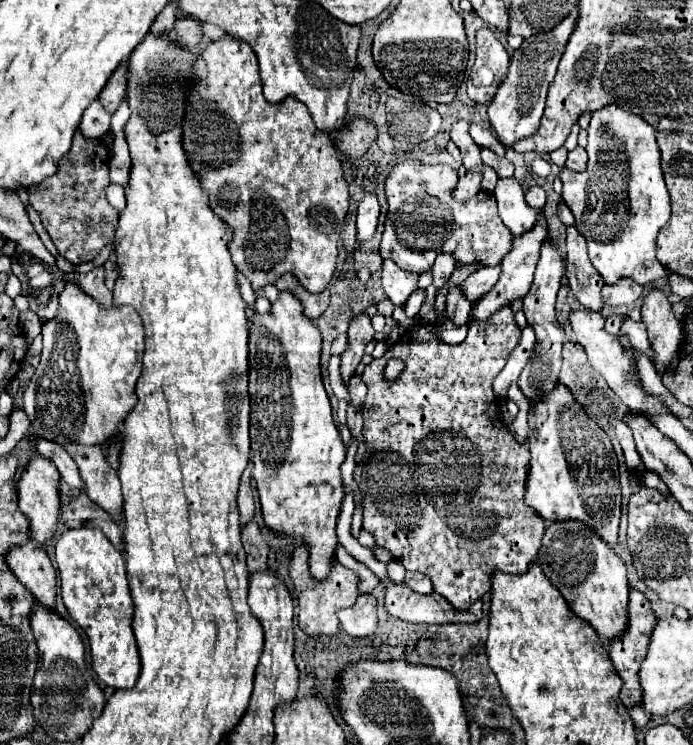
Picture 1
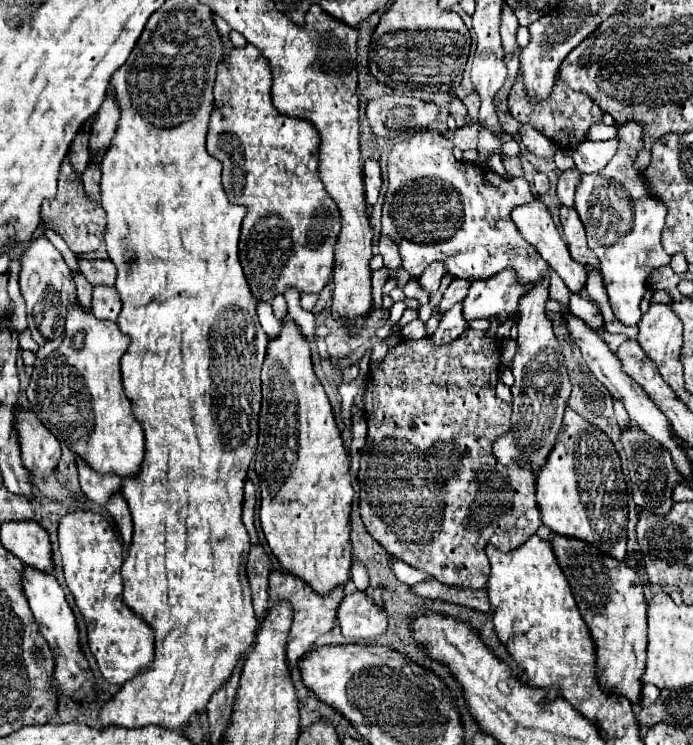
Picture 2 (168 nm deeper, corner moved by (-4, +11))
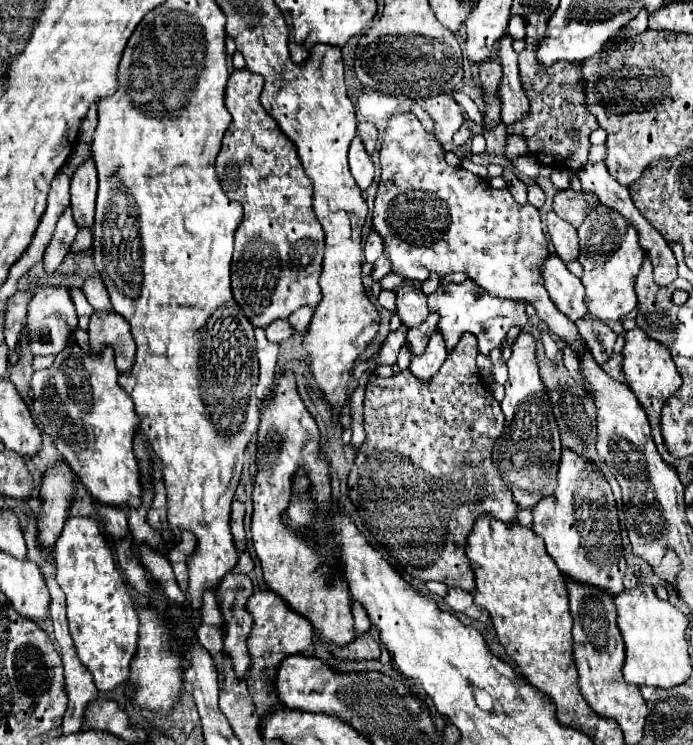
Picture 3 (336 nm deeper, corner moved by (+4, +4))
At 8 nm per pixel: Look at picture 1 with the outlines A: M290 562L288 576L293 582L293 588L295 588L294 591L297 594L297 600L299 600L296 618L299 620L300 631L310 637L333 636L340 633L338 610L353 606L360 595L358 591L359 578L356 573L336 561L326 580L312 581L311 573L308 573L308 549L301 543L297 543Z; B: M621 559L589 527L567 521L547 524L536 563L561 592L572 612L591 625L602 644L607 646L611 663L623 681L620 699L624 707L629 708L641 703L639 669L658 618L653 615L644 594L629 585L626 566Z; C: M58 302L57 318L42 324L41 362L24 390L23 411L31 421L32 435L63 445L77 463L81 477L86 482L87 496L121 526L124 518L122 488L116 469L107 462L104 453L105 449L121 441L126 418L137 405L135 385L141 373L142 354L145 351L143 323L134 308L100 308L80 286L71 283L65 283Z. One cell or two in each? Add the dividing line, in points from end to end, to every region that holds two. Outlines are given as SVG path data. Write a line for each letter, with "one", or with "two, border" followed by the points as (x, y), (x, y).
A: one
B: two, border (632, 588), (629, 591), (627, 627), (621, 635), (612, 640), (607, 646)
C: two, border (63, 445), (71, 441), (105, 448)

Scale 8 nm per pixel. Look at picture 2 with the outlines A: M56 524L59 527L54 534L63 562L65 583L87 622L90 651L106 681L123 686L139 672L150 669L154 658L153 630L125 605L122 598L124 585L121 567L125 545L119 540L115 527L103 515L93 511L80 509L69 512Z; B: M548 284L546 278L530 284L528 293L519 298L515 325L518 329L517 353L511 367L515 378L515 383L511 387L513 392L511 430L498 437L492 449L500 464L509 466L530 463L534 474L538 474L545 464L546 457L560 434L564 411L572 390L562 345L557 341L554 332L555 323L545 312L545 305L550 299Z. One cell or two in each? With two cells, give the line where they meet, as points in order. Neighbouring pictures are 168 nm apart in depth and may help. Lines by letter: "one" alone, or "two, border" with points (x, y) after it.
A: one
B: one

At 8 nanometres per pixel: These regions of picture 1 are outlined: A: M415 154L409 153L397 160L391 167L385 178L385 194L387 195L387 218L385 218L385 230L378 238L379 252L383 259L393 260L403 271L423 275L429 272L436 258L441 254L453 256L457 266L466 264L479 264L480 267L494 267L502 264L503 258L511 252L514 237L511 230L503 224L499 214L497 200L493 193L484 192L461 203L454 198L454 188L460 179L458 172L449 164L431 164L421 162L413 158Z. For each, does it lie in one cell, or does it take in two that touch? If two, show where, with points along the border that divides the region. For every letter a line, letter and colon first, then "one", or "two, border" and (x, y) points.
A: one

